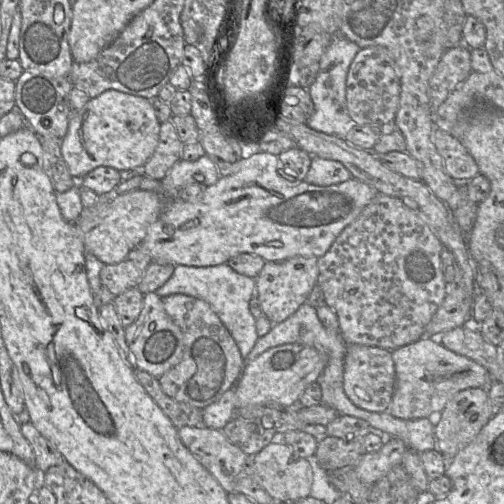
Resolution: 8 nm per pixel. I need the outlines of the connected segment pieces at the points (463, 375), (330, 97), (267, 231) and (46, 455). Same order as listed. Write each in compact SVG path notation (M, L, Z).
M429 336L393 350L392 358L396 371L395 389L385 412L399 419L429 418L432 413L442 411L456 393L468 388L487 388L494 381L482 365L445 348L436 338Z
M340 33L333 36L319 62L316 79L307 89L314 105L313 113L306 123L311 129L344 138L348 130L356 124L346 106L346 80L349 67L360 49Z
M258 152L242 159L239 171L221 176L214 185L205 188L201 200L196 202L166 197L160 181L143 176L139 185L139 189L161 196L164 208L159 218L149 226L145 238L137 248L146 252L153 263L193 267L224 264L240 253L256 254L269 262L280 262L297 256L319 258L378 193L355 178L324 187L305 181L290 183L279 174L278 156L267 152Z
M30 421L21 423L20 430L34 451L34 467L39 473L44 473L49 468L60 465L66 461L57 448L46 439Z

